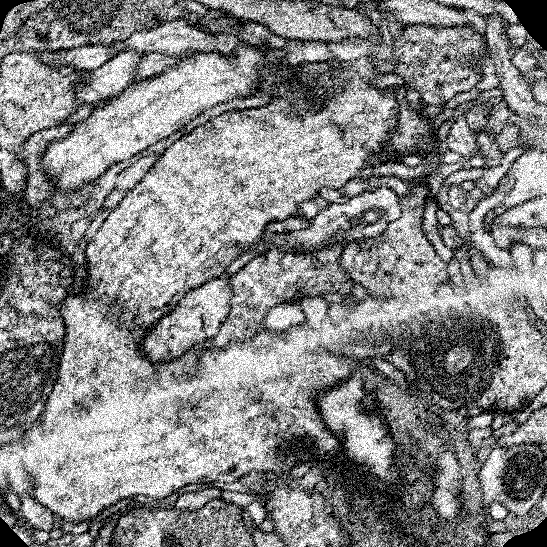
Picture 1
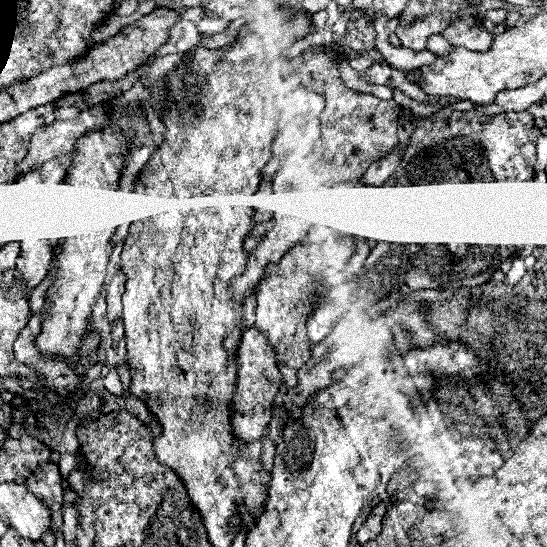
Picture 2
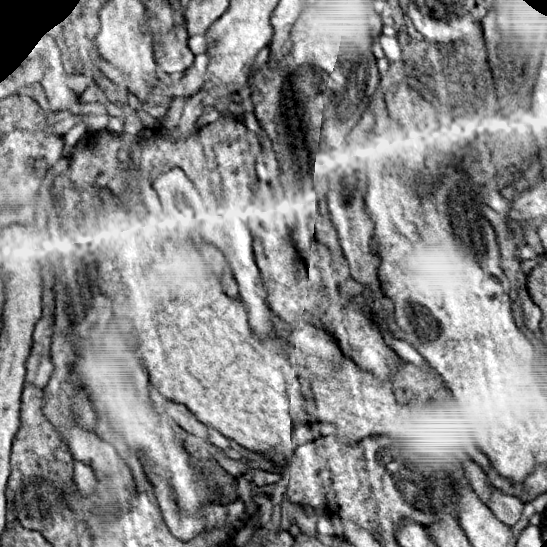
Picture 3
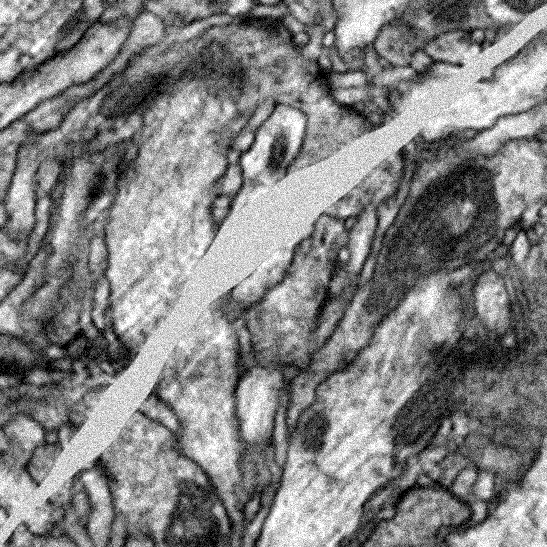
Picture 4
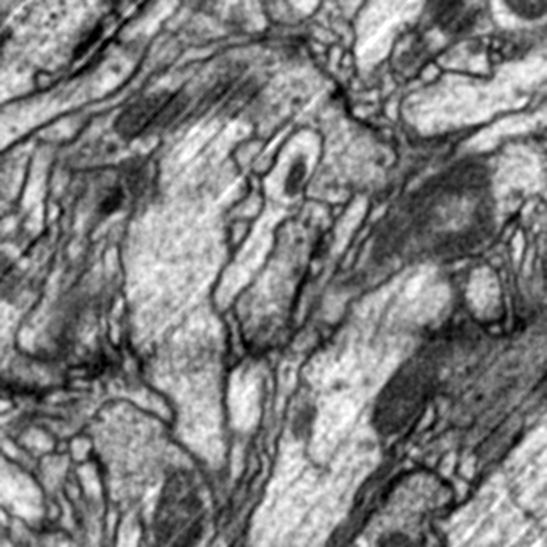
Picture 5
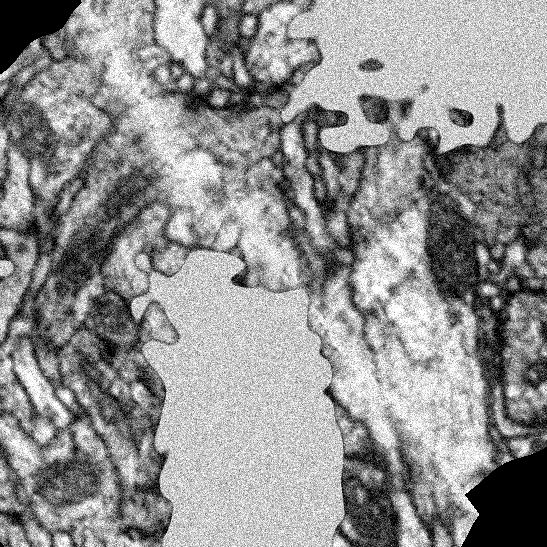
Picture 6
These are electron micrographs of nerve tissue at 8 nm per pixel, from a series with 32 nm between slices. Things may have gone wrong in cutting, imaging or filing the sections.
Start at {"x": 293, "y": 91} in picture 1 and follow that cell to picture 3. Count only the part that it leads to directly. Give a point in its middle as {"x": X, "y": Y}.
{"x": 195, "y": 340}

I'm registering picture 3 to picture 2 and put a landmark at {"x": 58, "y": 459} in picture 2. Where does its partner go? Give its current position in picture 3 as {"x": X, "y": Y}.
{"x": 299, "y": 531}

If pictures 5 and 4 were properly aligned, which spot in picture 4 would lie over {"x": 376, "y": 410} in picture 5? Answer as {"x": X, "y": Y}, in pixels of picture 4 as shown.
{"x": 391, "y": 426}

